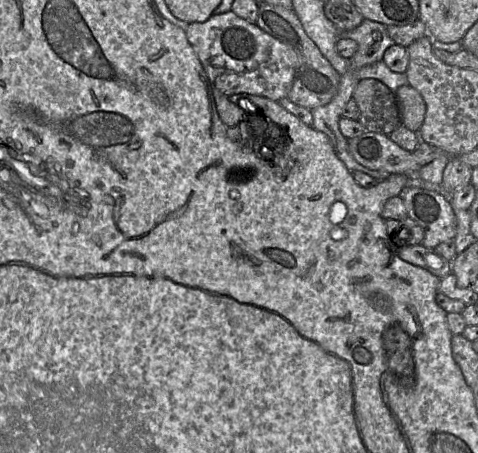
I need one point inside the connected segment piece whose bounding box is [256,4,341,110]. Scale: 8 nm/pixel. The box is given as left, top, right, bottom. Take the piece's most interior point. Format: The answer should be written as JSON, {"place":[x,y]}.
{"place":[316,82]}

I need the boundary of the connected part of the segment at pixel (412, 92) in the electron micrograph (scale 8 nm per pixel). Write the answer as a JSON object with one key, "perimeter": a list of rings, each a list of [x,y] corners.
{"perimeter":[[[408,84],[399,87],[395,96],[402,125],[413,132],[418,132],[426,114],[426,104],[422,95]]]}

